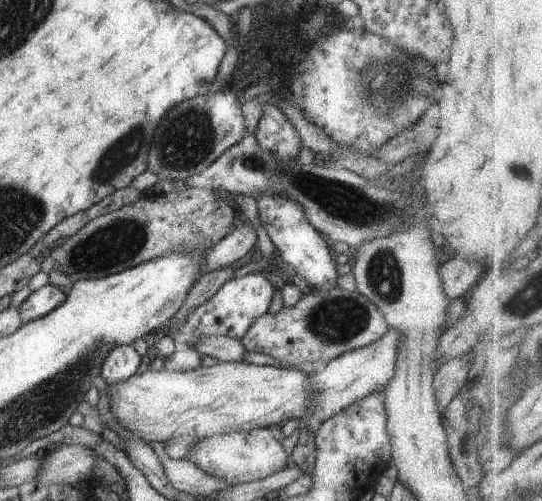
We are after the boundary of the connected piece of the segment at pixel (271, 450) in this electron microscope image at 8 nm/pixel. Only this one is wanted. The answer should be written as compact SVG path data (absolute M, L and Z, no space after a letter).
M255 429L251 433L233 433L233 435L214 435L199 438L191 449L191 457L185 460L195 463L205 473L209 471L215 477L221 477L227 483L245 484L259 481L285 469L288 465L289 453L285 451L281 442L273 437L270 429Z

